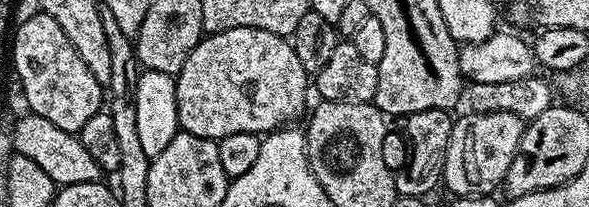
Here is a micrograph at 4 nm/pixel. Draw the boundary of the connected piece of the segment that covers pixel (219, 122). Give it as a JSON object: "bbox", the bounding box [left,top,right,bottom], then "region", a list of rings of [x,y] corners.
{"bbox":[175,28,310,141],"region":[[[234,28],[226,29],[225,32],[218,32],[216,35],[204,35],[199,43],[179,64],[180,75],[175,76],[176,80],[176,112],[179,115],[178,125],[183,131],[190,132],[192,136],[203,139],[215,139],[217,141],[230,137],[234,133],[250,133],[260,135],[261,133],[272,133],[283,128],[283,123],[288,123],[304,107],[304,102],[310,95],[310,74],[303,68],[302,61],[298,59],[293,44],[287,38],[276,36],[274,33],[264,32],[262,29]]]}

